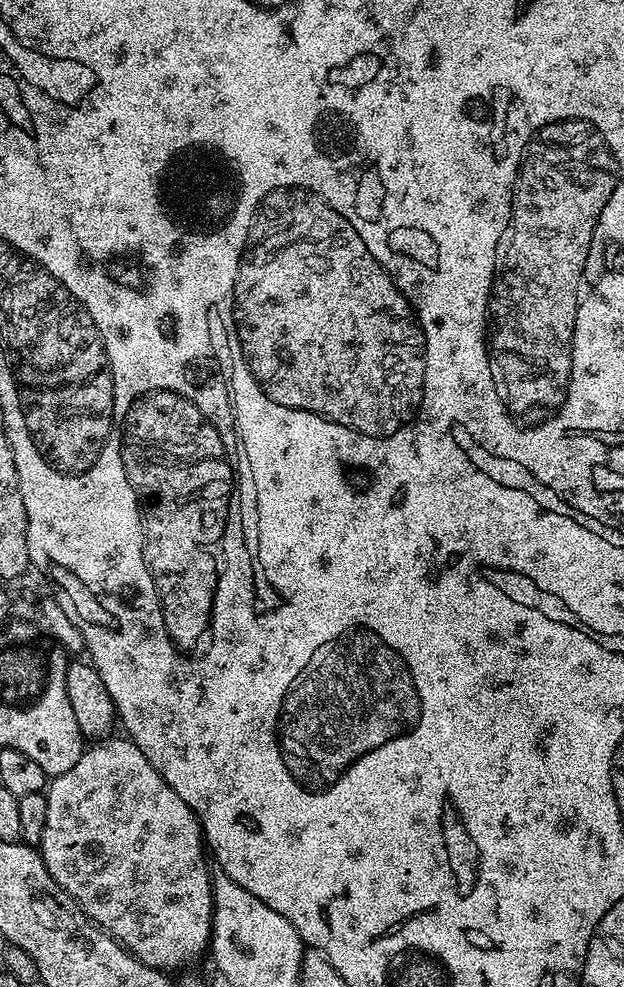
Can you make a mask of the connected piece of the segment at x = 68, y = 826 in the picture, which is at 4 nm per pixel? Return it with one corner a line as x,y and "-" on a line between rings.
108,738
103,742
93,743
91,747
81,754
78,762
74,762
74,766
70,766
70,770
66,770
66,774
55,777
49,783
46,789
48,798
46,830
40,839
38,851
43,856
54,882
58,882
58,886
62,886
62,890
66,890
66,894
70,894
70,898
76,900
77,906
103,932
110,933
125,950
131,952
133,956
138,957
140,961
151,968
161,970
184,968
187,964
194,963
203,952
205,955
209,951
212,942
213,873
208,872
210,860
206,855
204,833
201,832
200,822
190,810
190,806
186,806
186,802
182,802
182,798
178,798
178,794
174,794
174,790
162,778
162,774
158,770
154,770
154,766
146,758
146,754
142,754
142,750
138,750
138,746
127,738
116,739

